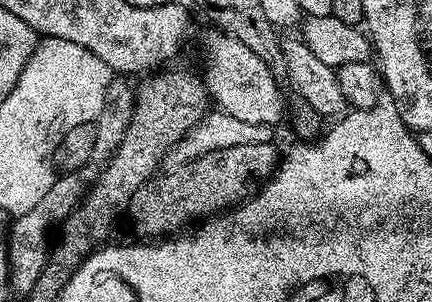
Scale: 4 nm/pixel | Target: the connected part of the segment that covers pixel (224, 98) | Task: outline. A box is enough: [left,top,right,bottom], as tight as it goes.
[205,33,285,125]

